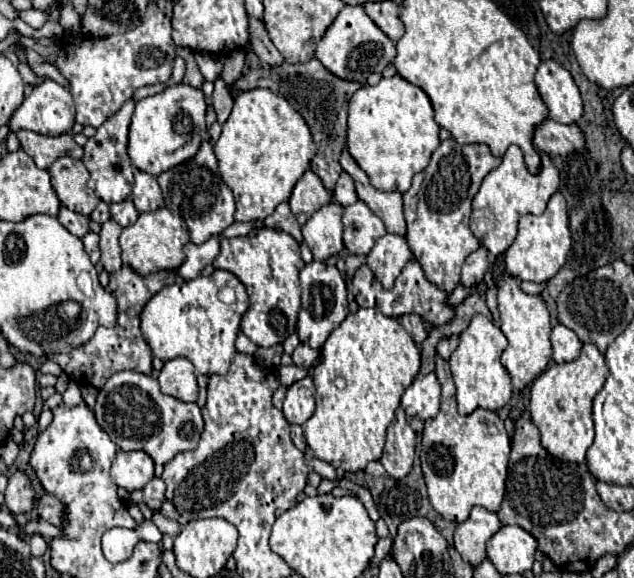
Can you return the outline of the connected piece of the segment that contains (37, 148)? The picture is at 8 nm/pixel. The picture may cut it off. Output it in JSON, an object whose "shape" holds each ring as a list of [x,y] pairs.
{"shape":[[[19,131],[17,137],[21,139],[23,151],[41,169],[47,169],[57,157],[67,155],[67,153],[73,159],[81,159],[83,157],[83,147],[79,147],[73,141],[73,137],[69,137],[67,133],[59,135],[59,137],[47,137],[47,135],[39,135],[39,133],[33,133],[33,131]]]}

